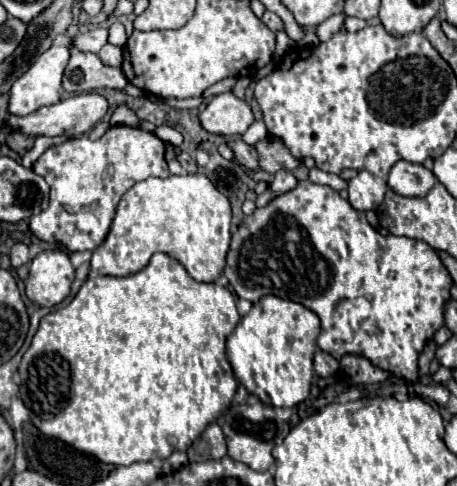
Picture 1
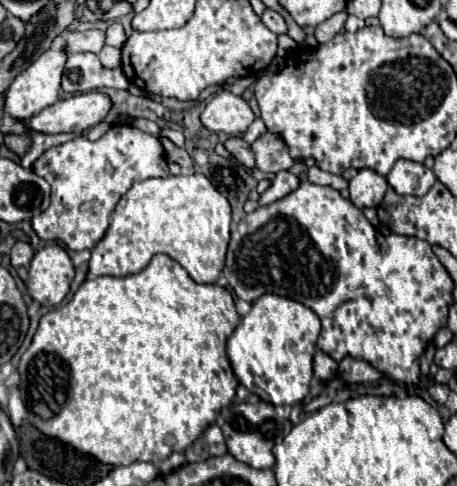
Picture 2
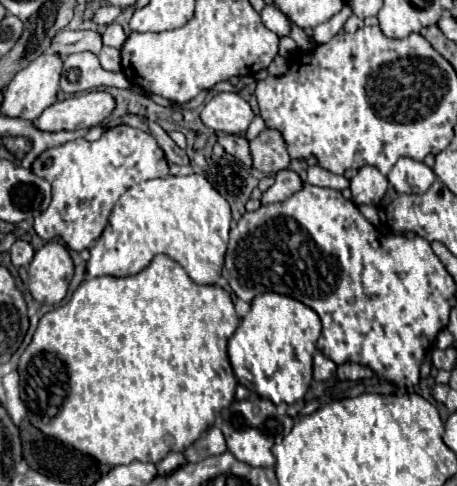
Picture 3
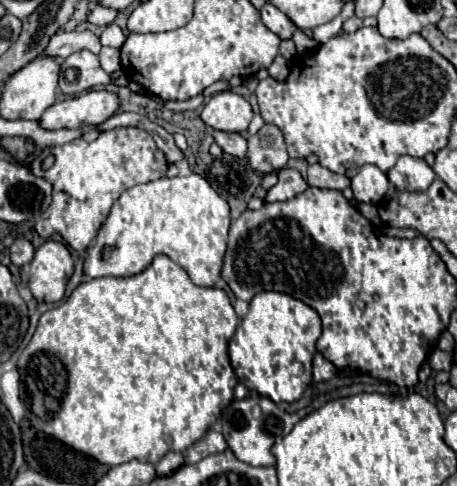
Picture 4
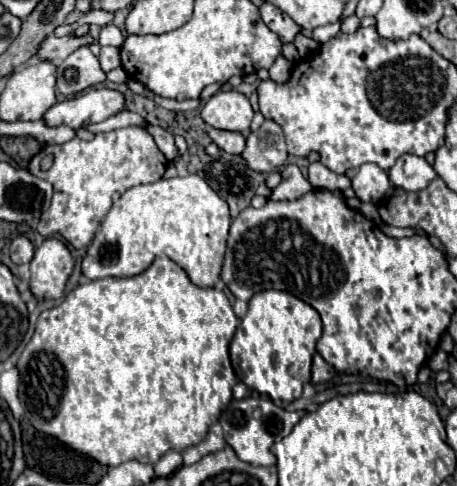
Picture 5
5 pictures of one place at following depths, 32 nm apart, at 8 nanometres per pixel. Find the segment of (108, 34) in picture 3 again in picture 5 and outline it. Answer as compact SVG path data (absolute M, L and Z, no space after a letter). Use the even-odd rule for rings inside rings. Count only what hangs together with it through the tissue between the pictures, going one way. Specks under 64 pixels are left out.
M108 24L100 30L100 36L98 36L100 46L120 46L122 42L124 42L122 32L114 24Z

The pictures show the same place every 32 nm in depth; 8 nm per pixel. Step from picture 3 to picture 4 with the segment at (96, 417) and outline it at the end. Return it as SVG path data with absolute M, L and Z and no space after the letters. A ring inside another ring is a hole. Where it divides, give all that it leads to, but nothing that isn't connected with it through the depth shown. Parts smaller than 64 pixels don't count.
M156 256L154 262L140 274L128 276L128 278L96 278L82 282L60 306L46 310L36 326L36 332L30 340L30 344L20 354L20 400L26 408L26 418L30 424L48 434L56 440L68 444L70 448L88 454L96 458L100 464L106 466L118 466L130 460L144 460L150 464L156 464L168 450L184 452L188 446L198 442L210 426L220 416L222 408L230 404L234 396L234 386L238 384L238 378L230 366L228 358L228 340L232 338L234 330L238 326L238 316L226 296L220 288L200 288L196 286L184 268L180 268L176 262L172 262L168 256Z

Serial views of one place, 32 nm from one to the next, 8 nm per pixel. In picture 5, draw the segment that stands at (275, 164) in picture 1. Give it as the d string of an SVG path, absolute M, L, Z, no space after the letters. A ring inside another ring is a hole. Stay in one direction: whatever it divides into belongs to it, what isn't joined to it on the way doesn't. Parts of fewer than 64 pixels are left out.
M264 120L264 124L256 130L246 134L246 146L242 150L242 158L254 172L274 172L282 164L286 164L288 152L286 152L286 142L284 142L284 132L274 120Z

